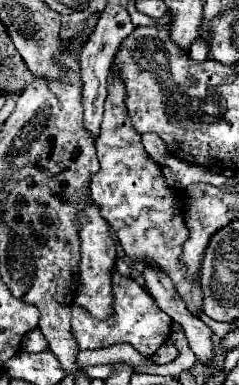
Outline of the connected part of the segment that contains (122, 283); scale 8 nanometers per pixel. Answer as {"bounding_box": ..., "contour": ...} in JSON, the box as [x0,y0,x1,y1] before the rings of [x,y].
{"bounding_box":[72,270,172,358],"contour":[[[112,270],[112,290],[114,290],[114,316],[106,320],[96,320],[90,318],[82,306],[76,302],[72,304],[72,336],[78,342],[80,350],[86,348],[108,348],[112,344],[132,344],[144,358],[152,358],[160,344],[170,336],[170,326],[172,318],[164,314],[154,298],[132,278],[118,274]]]}

